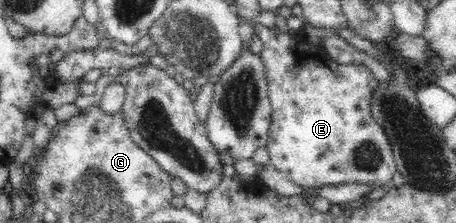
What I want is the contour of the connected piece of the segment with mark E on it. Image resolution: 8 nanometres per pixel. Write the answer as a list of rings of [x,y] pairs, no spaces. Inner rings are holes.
[[[257,24],[253,34],[262,42],[262,60],[268,93],[272,106],[269,138],[270,164],[280,170],[291,182],[302,187],[343,184],[368,184],[380,190],[393,180],[396,162],[381,125],[371,118],[369,98],[378,80],[363,65],[337,64],[323,46],[308,43],[298,35],[289,35],[277,26],[267,28]]]

